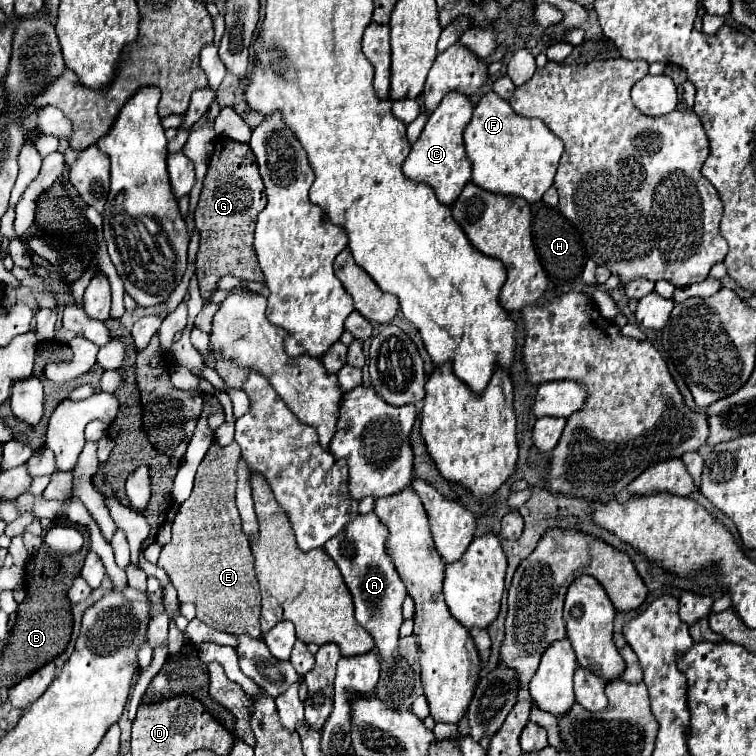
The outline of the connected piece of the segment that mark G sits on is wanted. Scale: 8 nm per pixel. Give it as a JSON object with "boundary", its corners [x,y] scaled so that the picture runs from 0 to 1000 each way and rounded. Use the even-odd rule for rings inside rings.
{"boundary":[[[290,181],[269,253],[258,276],[258,295],[266,308],[266,327],[261,335],[261,369],[269,396],[287,385],[295,364],[311,364],[316,372],[348,372],[335,329],[335,306],[340,284],[351,276],[351,247],[332,194],[308,184]]]}

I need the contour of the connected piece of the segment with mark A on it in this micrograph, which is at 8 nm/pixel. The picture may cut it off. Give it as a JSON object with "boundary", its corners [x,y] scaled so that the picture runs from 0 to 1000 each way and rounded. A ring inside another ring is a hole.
{"boundary":[[[485,679],[485,681],[472,681],[470,689],[462,689],[454,697],[454,705],[433,716],[430,731],[451,753],[451,761],[467,787],[472,824],[496,843],[501,866],[507,872],[515,872],[528,866],[525,848],[528,848],[528,829],[533,824],[530,798],[538,790],[538,782],[533,769],[522,758],[517,737],[509,729],[509,716],[512,716],[512,700],[501,694],[496,679]]]}

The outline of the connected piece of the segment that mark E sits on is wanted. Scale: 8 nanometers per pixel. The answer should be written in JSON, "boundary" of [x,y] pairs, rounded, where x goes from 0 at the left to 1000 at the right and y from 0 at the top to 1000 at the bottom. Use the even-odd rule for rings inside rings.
{"boundary":[[[311,583],[300,591],[290,591],[287,586],[279,589],[263,615],[253,657],[237,671],[234,684],[226,692],[229,710],[216,724],[208,747],[226,763],[237,792],[258,798],[261,816],[269,824],[295,837],[327,837],[329,843],[343,843],[345,784],[335,753],[335,731],[319,702],[319,684],[311,668],[311,620],[316,602],[316,589]],[[245,718],[279,718],[279,742],[274,742],[274,737],[258,737],[258,731],[255,737],[245,734]],[[258,742],[274,742],[271,753],[266,755]]]}

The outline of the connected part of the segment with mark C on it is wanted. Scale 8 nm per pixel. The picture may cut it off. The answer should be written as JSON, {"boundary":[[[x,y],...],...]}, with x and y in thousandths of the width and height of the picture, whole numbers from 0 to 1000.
{"boundary":[[[591,123],[583,139],[570,149],[554,187],[546,192],[538,213],[533,216],[533,229],[549,242],[567,245],[586,271],[597,271],[612,247],[623,239],[623,213],[615,202],[612,173],[626,152],[626,136],[610,123]]]}

